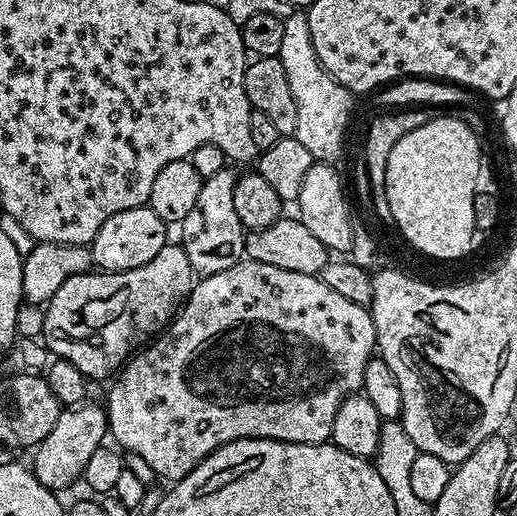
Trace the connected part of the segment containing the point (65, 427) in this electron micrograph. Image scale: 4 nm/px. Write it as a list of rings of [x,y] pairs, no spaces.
[[[82,402],[62,407],[55,426],[51,426],[51,434],[47,434],[47,438],[43,438],[43,442],[38,444],[32,453],[34,456],[31,471],[35,478],[39,478],[39,482],[43,482],[43,486],[54,490],[71,487],[84,474],[85,467],[92,462],[93,455],[101,448],[101,443],[107,440],[109,418],[105,414],[105,409],[100,403],[98,405],[89,403]]]

